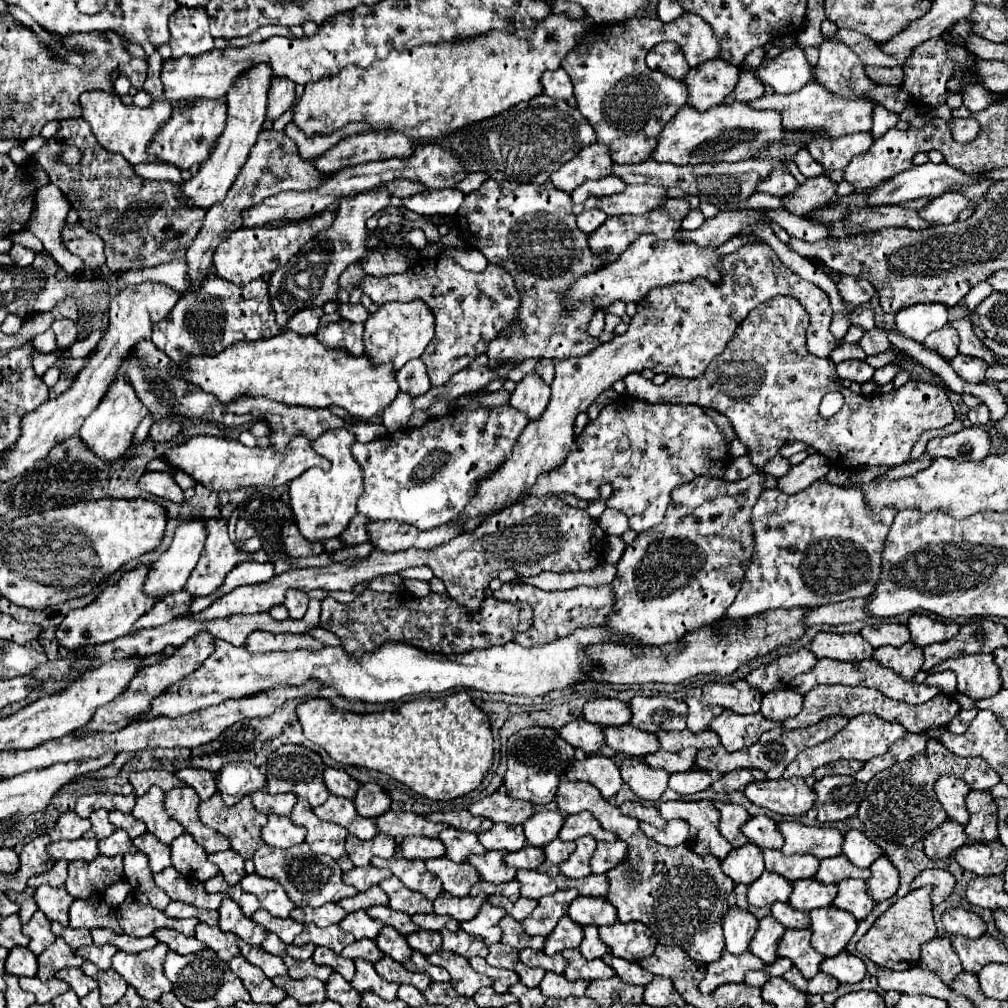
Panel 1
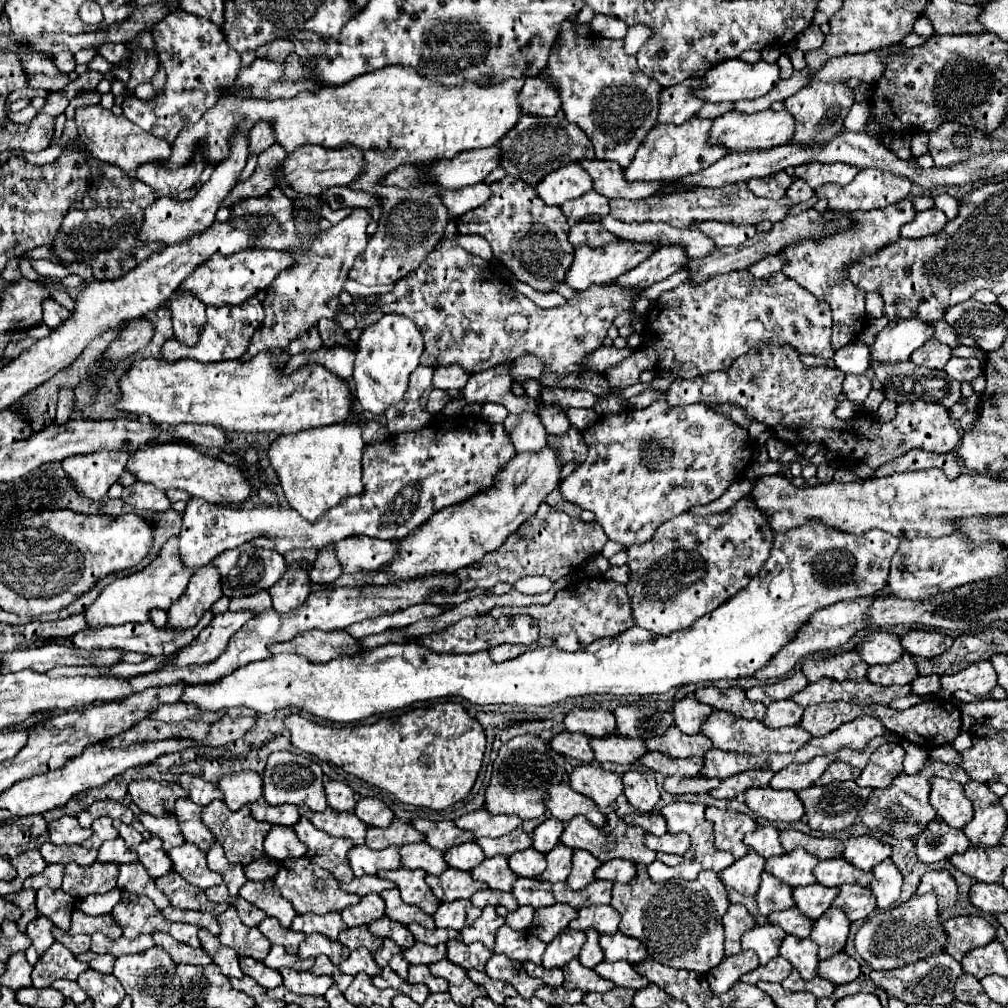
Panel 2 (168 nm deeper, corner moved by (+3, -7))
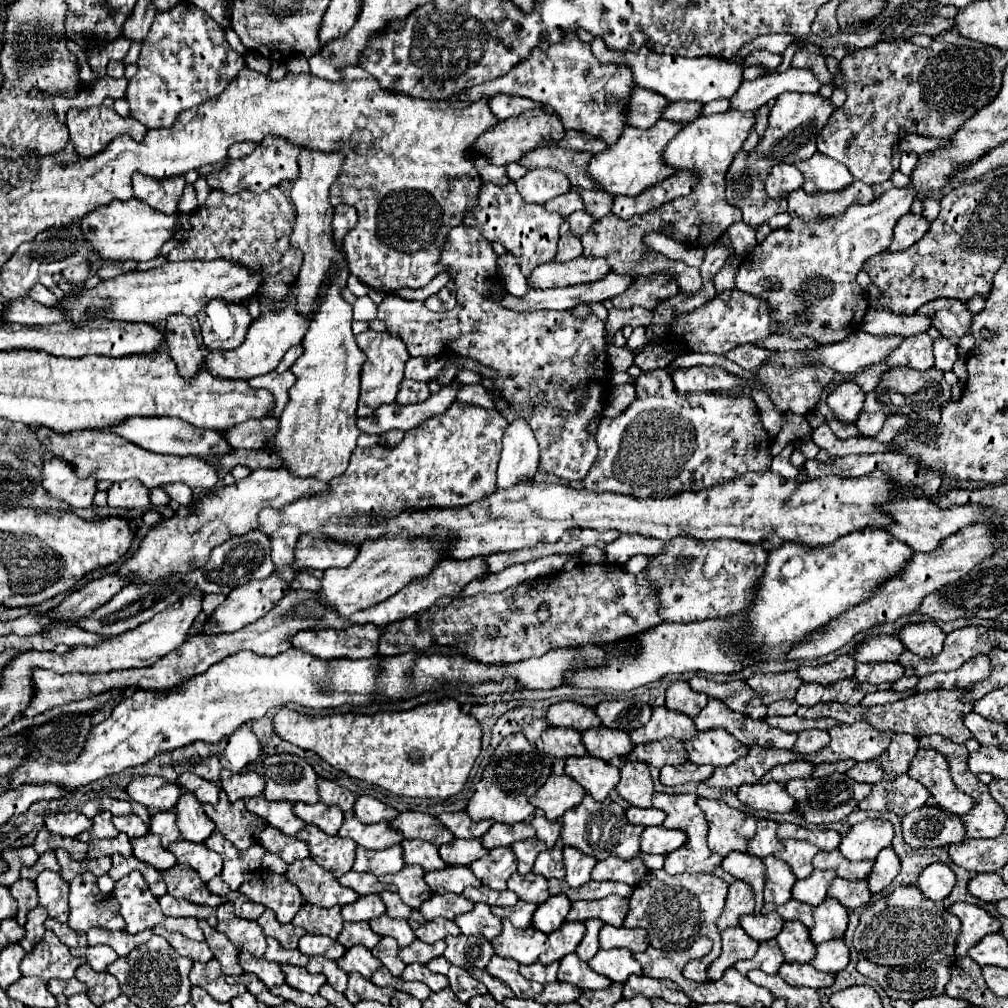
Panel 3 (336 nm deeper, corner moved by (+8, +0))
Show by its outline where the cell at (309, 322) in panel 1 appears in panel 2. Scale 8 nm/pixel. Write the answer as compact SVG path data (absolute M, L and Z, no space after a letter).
M312 327L312 329L308 329L306 333L302 333L300 337L296 337L292 343L290 343L290 347L288 347L288 351L290 351L290 355L296 355L296 353L304 353L304 351L316 351L318 347L322 345L322 337L320 337L320 333L318 333L318 327Z

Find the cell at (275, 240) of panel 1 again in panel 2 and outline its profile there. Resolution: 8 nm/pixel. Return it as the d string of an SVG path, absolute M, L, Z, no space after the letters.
M244 249L234 255L220 255L216 253L206 261L206 265L200 265L182 285L180 289L190 289L202 299L206 305L238 305L246 301L248 297L256 295L260 289L266 289L270 281L282 273L284 269L290 269L294 265L294 253L292 251L276 251L276 249Z

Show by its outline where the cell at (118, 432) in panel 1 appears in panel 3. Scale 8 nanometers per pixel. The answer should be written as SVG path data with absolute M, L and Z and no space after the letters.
M53 460L43 464L39 480L49 496L59 498L73 508L91 506L97 492L97 482L93 482L93 478L89 478L89 482L81 482L79 478L73 478L73 470L69 470L69 466L61 466L61 462Z

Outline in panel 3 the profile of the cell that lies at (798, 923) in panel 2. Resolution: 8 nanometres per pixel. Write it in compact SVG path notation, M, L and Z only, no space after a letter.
M789 900L781 906L773 906L773 904L765 904L765 908L769 910L775 910L779 912L785 920L801 920L807 928L813 926L813 916L811 916L811 906L805 904L805 902L799 902L799 900Z

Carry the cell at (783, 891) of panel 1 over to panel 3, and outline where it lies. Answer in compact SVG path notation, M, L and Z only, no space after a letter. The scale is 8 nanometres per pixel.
M775 856L763 860L767 866L767 882L765 882L765 902L785 904L791 900L791 886L795 884L795 874L791 866Z

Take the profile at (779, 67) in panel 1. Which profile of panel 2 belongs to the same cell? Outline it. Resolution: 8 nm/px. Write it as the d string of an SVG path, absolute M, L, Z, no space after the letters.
M730 59L718 65L718 69L710 69L704 79L706 87L702 85L698 95L710 103L758 99L770 93L780 81L780 67L766 61L750 65L740 59Z

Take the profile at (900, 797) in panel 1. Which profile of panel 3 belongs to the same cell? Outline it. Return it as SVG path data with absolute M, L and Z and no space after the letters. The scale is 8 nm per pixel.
M901 776L893 782L877 782L873 784L871 794L859 802L861 810L873 812L895 812L897 816L905 816L909 810L921 808L929 798L929 790L913 780L911 776Z

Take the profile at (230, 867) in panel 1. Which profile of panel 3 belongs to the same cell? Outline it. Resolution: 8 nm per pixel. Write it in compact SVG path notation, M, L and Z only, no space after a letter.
M213 832L207 840L205 846L213 852L219 852L223 858L223 872L221 878L227 882L231 890L239 890L239 886L247 880L251 880L263 866L261 860L267 854L267 850L261 844L253 844L247 850L237 850L227 838L221 834Z

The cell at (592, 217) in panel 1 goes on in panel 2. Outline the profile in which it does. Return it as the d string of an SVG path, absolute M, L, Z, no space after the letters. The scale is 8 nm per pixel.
M578 221L572 229L570 229L570 243L574 247L588 243L588 245L602 245L602 243L610 243L616 237L610 231L604 229L604 225L600 221Z

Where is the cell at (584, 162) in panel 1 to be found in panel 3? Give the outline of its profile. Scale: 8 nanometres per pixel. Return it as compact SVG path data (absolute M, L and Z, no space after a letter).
M529 170L521 180L515 182L521 198L529 204L545 204L547 200L569 192L571 182L553 174L553 170Z

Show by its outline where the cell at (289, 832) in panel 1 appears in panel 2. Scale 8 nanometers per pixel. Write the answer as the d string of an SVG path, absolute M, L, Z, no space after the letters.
M272 825L268 837L264 839L264 851L268 857L284 861L290 857L302 857L306 853L306 845L296 837L292 827Z

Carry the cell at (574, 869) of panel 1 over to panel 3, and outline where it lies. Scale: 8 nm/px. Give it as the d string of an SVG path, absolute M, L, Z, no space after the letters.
M573 846L563 848L563 864L565 864L565 882L571 888L579 888L591 880L591 870L595 866L595 858L583 854Z

